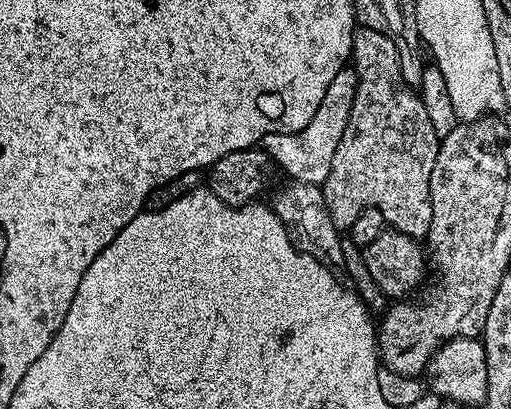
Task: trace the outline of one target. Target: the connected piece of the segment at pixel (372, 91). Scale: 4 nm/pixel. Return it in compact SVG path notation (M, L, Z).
M360 26L352 35L351 61L358 79L354 108L350 108L346 132L342 132L342 140L338 140L338 152L334 152L334 164L330 164L330 176L322 184L324 198L332 198L330 214L336 214L335 222L340 222L340 170L356 170L356 174L344 174L344 178L352 178L352 186L356 186L356 194L348 194L348 202L344 202L344 206L359 206L361 210L373 206L382 212L385 223L391 229L417 240L427 239L432 215L430 172L434 172L434 160L440 151L436 126L423 100L416 95L417 91L406 84L398 51L390 36L382 36L382 32L374 32L374 28Z

